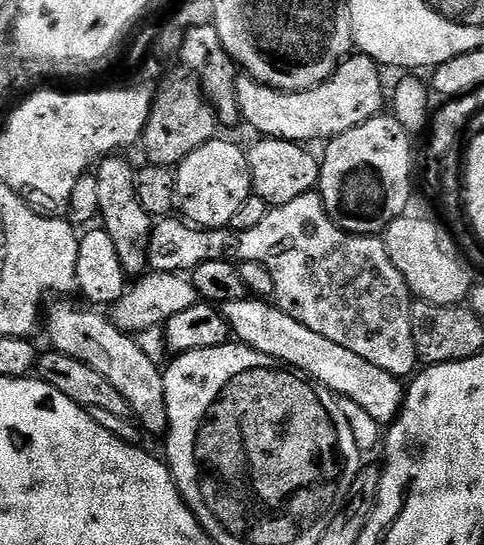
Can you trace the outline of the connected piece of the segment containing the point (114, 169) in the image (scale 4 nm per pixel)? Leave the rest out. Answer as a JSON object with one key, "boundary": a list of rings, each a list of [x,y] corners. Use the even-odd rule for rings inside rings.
{"boundary":[[[108,157],[98,164],[94,172],[97,190],[101,200],[99,214],[101,227],[113,237],[113,245],[117,245],[117,257],[121,257],[121,265],[128,276],[139,277],[148,270],[151,254],[151,233],[153,217],[145,213],[141,207],[137,193],[137,171],[131,168],[123,157]]]}

